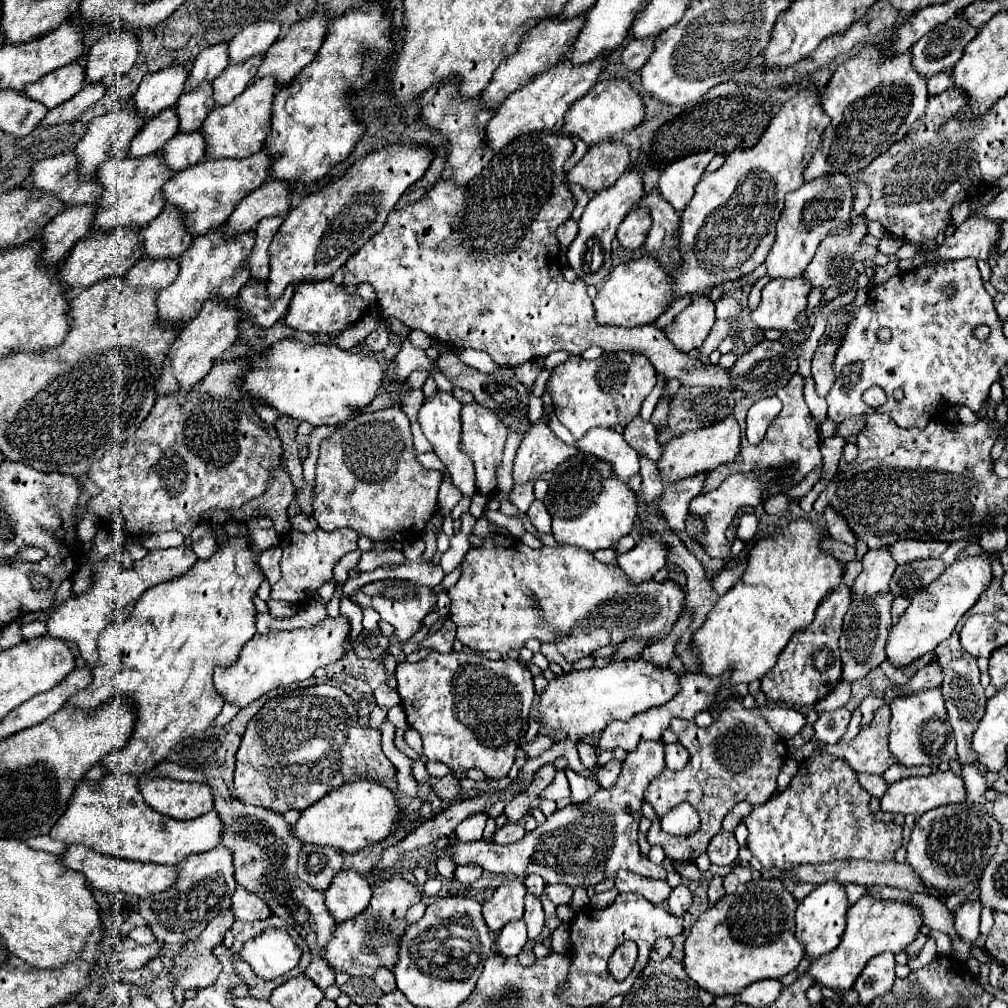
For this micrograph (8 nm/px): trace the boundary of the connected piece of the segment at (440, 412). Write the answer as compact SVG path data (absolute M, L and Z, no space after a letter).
M439 391L429 401L423 403L423 407L419 411L419 425L421 425L423 433L425 433L425 437L429 439L429 443L433 445L433 451L437 453L437 457L449 469L455 487L461 489L463 495L469 495L471 497L477 491L477 487L475 487L475 479L473 479L473 463L471 463L471 457L465 455L461 451L461 447L459 447L459 441L461 441L461 407L463 405L451 393Z

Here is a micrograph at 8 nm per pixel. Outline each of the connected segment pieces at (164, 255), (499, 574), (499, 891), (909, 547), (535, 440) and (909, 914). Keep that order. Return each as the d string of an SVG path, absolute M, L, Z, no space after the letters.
M163 209L151 225L143 227L141 231L141 259L181 259L183 251L191 247L193 237L183 227L183 219L175 209Z
M493 533L483 537L479 547L467 551L459 569L461 577L447 593L451 597L451 619L457 625L457 639L471 649L497 651L503 657L513 649L519 651L527 639L557 645L559 653L569 663L575 663L609 643L623 643L631 637L643 637L649 639L649 643L655 643L665 639L679 619L681 601L685 597L683 589L669 579L663 583L645 581L633 585L615 563L603 565L593 553L583 551L581 547L531 549L515 541L515 537L505 537L505 543L499 543L499 537Z
M505 881L499 885L489 901L483 903L483 917L491 931L499 931L505 927L505 923L513 919L523 917L523 899L527 889L521 885L521 881Z
M897 541L889 547L889 555L895 565L905 565L917 559L939 559L939 555L947 549L943 541Z
M547 393L543 395L543 407L545 407L543 421L539 425L531 425L527 437L519 445L513 465L515 485L535 481L541 475L553 471L559 463L567 461L571 455L577 455L575 447L557 439L547 427L547 413L553 411L553 401Z
M865 895L855 905L849 905L847 929L843 933L843 941L839 943L839 947L829 955L815 959L807 975L811 975L813 981L821 987L845 993L853 989L853 983L857 981L859 973L863 971L869 959L883 953L885 949L893 949L893 953L903 951L905 945L909 945L915 939L919 927L921 927L921 915L915 907L901 901L881 901Z

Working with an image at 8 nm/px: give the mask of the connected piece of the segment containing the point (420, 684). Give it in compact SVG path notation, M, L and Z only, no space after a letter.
M433 649L425 659L417 663L397 663L397 681L397 691L401 695L407 723L415 731L419 731L423 739L423 753L427 755L427 759L445 763L453 773L477 767L491 779L507 777L515 759L515 751L525 737L527 719L535 697L533 675L527 667L523 667L515 659L491 661L483 655L471 655L465 651L439 653Z

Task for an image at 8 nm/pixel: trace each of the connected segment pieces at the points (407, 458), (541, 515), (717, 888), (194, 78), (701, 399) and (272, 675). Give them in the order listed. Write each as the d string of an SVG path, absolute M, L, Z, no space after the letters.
M389 407L359 415L357 419L347 421L345 427L329 439L323 439L315 469L315 481L317 487L313 499L313 517L321 529L333 531L349 527L371 541L401 543L405 539L415 539L415 535L423 535L429 519L437 513L441 473L429 471L415 461L409 419L401 411L401 407Z
M533 501L531 503L531 507L529 507L529 511L527 511L527 517L531 519L531 523L533 523L533 527L537 529L537 531L541 531L541 533L551 533L551 515L547 513L547 509L545 509L545 505L541 503L541 501Z
M713 877L713 879L709 881L709 901L711 901L711 903L717 903L723 895L725 895L725 889L723 889L721 877Z
M219 43L215 47L203 49L195 63L193 69L189 71L187 77L187 91L193 91L201 83L211 83L213 79L219 77L219 73L229 65L229 55L227 55L227 43Z
M681 387L669 403L669 423L661 429L657 439L661 445L665 445L669 439L687 431L697 431L699 427L719 423L733 413L733 407L735 401L729 391L711 387Z
M327 617L325 621L293 631L269 631L255 635L241 651L235 665L215 667L213 685L223 695L225 703L237 705L239 709L247 707L251 701L263 697L267 691L293 685L297 681L309 679L315 669L335 663L343 655L343 641L349 635L351 625L345 617Z

